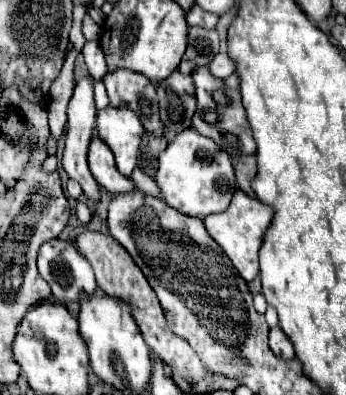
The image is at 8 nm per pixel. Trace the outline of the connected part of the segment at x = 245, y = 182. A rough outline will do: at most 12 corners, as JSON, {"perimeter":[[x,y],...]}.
{"perimeter":[[243,155],[233,161],[235,179],[241,191],[253,197],[249,185],[257,173],[253,155]]}

